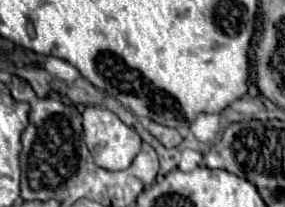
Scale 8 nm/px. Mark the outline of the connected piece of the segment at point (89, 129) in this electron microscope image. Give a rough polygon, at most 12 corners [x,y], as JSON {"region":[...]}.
{"region":[[102,106],[82,112],[84,140],[106,170],[128,168],[142,138]]}

